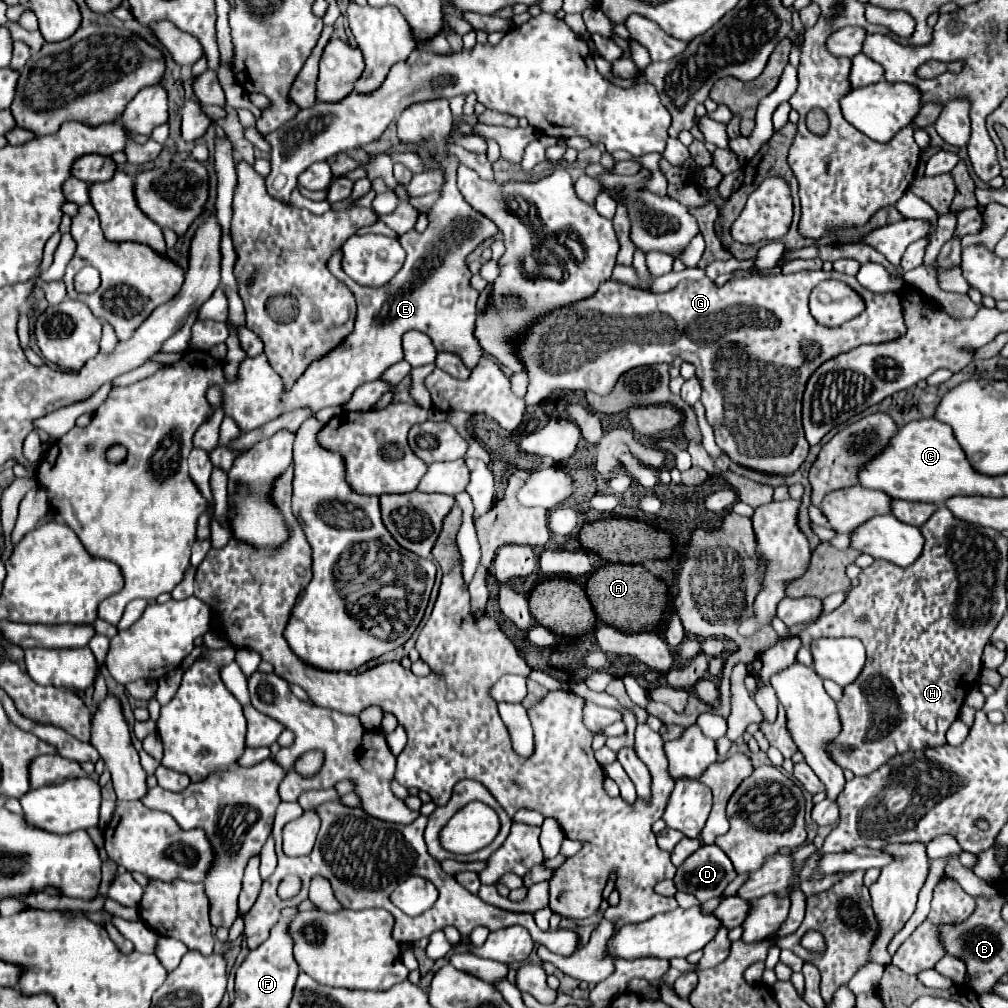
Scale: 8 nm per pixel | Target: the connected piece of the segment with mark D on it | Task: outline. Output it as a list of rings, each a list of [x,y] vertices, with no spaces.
[[[702,846],[678,866],[674,884],[676,890],[694,894],[700,902],[718,898],[724,888],[736,878],[730,858],[718,846]]]

